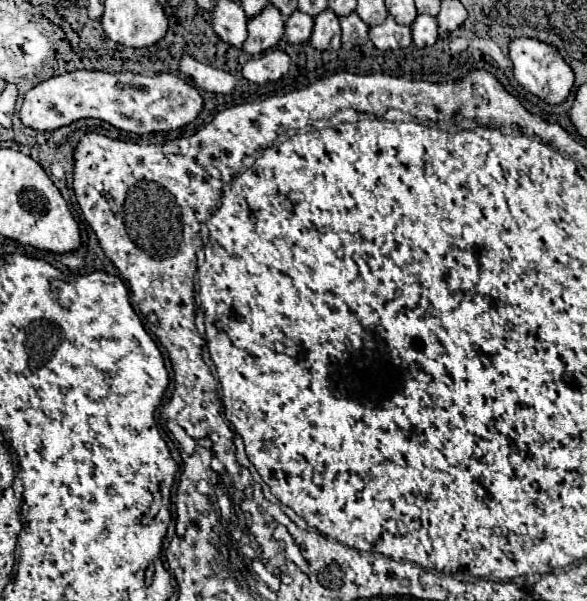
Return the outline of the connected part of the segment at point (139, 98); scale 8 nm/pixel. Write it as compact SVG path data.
M78 70L62 76L52 76L24 94L20 120L24 126L46 132L72 124L82 118L96 118L130 134L170 132L190 124L204 102L196 86L174 74L132 74L132 72L88 72Z

